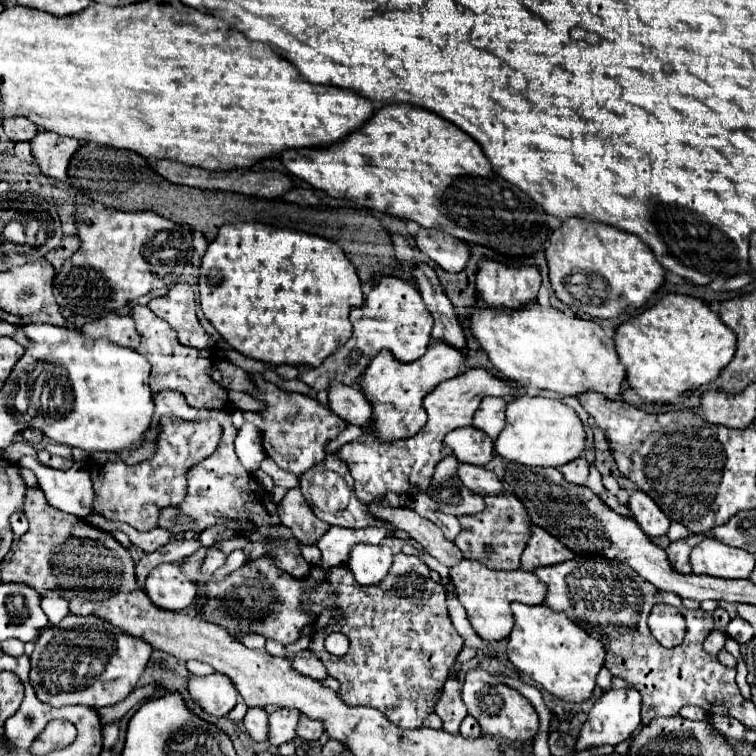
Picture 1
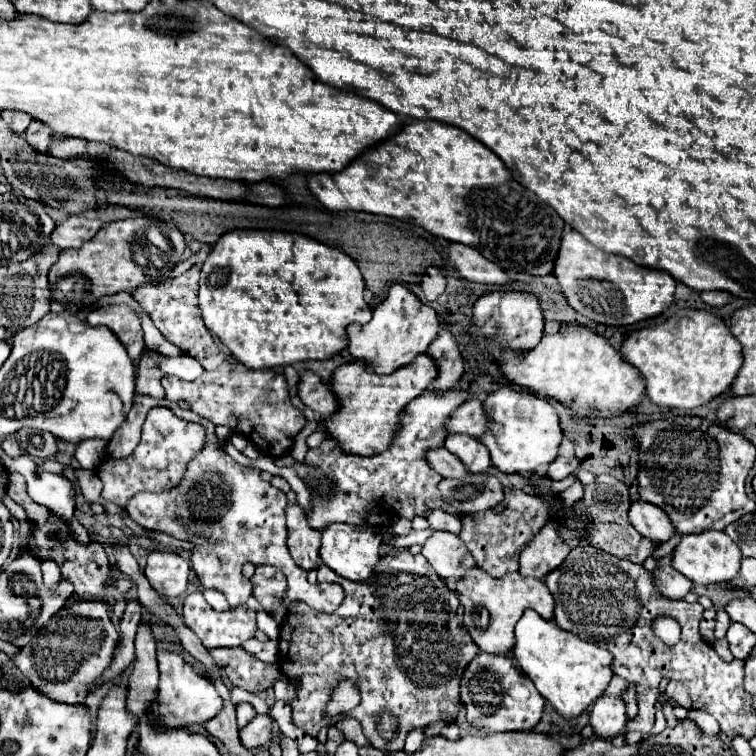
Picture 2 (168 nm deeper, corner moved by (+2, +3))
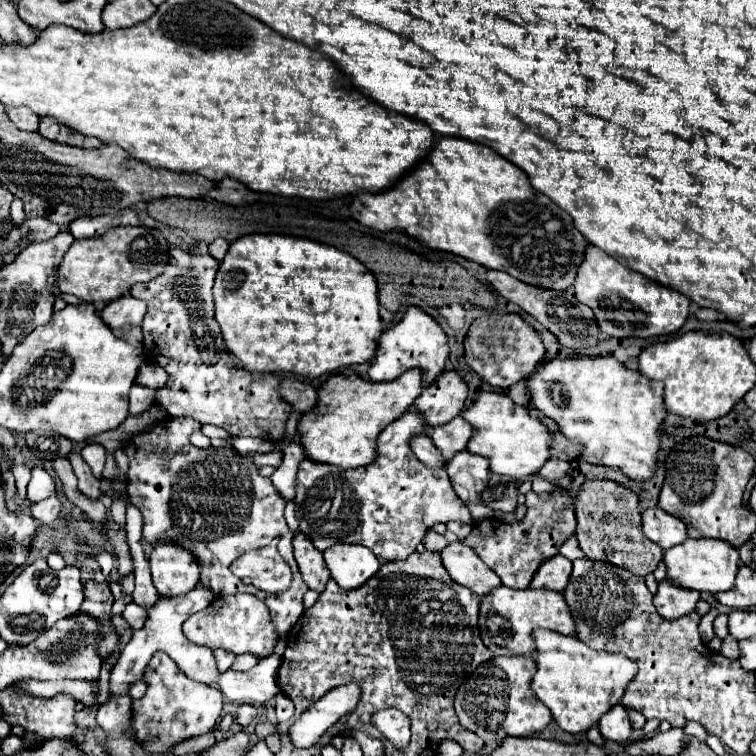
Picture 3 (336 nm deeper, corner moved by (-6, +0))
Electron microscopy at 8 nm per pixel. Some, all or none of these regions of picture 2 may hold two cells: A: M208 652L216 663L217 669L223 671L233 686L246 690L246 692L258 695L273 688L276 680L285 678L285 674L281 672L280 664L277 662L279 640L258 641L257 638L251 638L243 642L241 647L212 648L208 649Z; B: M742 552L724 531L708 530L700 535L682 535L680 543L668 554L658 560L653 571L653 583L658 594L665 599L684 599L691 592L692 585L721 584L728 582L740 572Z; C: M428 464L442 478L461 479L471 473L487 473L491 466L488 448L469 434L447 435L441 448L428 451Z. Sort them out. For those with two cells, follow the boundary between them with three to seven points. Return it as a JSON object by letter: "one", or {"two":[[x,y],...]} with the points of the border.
{"A":{"two":[[241,647],[263,661],[276,662]]},"B":{"two":[[673,554],[671,565],[693,583]]},"C":{"two":[[443,447],[455,455],[471,472]]}}

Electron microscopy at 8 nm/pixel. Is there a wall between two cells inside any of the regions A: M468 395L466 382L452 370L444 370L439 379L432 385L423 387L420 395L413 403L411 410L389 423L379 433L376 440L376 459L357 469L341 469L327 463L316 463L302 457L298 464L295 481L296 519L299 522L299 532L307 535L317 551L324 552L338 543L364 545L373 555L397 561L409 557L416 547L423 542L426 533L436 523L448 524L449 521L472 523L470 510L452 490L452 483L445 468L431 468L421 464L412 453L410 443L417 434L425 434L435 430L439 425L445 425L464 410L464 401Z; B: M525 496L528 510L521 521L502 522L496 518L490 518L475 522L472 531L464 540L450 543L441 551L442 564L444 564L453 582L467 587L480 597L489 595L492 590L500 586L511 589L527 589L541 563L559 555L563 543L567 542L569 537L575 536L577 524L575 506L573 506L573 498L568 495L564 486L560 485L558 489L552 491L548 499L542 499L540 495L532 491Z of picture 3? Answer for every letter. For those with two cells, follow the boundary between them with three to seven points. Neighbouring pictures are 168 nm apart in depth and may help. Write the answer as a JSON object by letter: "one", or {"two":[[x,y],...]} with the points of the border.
{"A":{"two":[[411,410],[415,410],[422,417],[422,421],[428,431]]},"B":{"two":[[461,541],[499,578],[502,585]]}}

